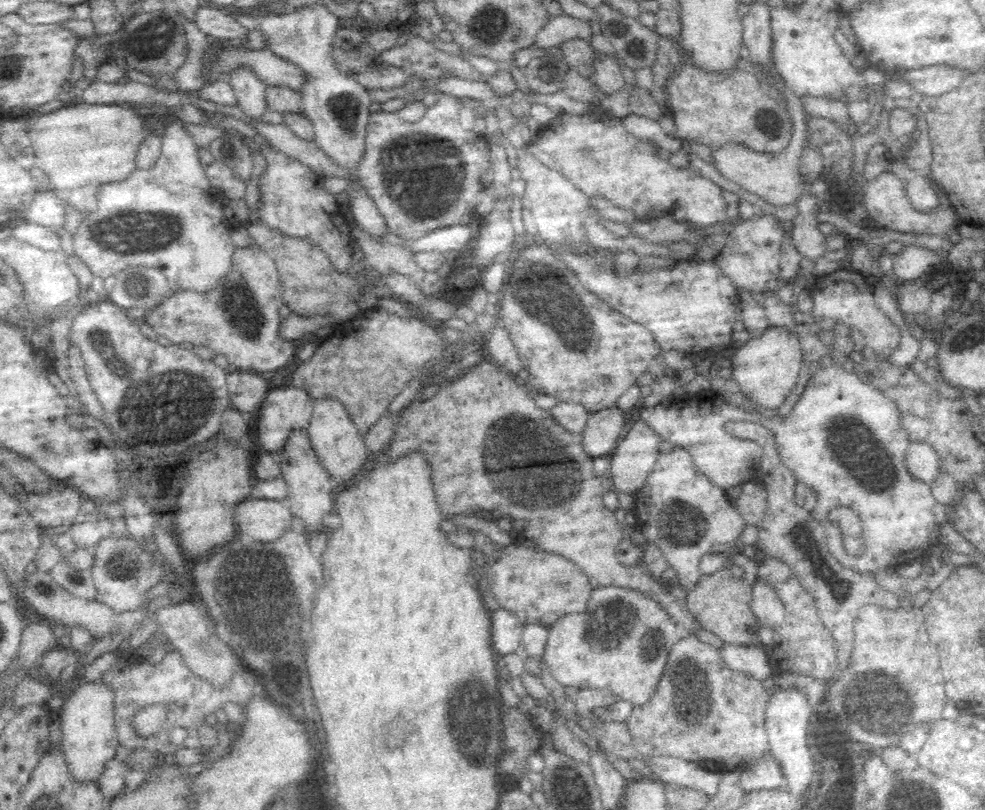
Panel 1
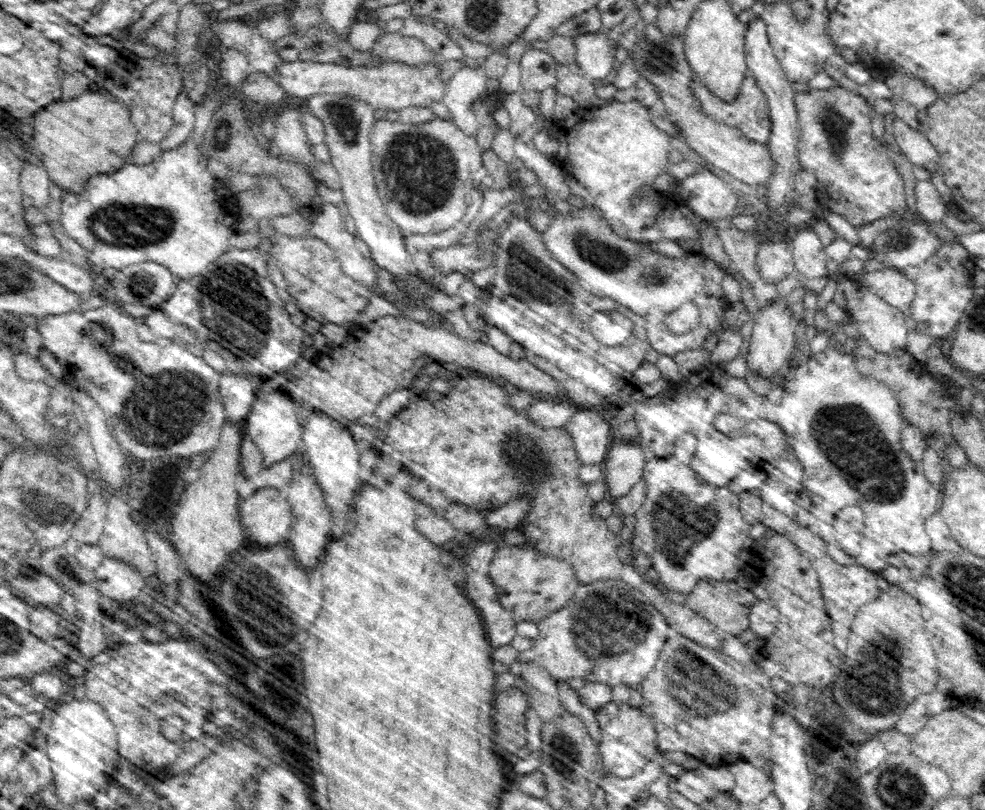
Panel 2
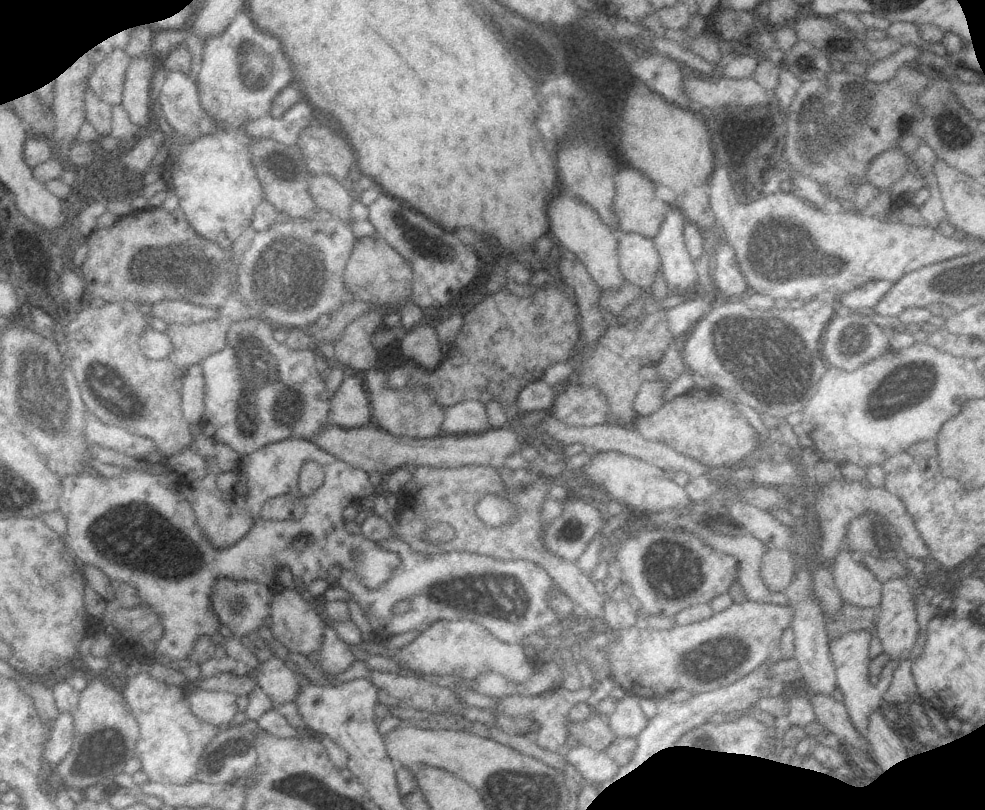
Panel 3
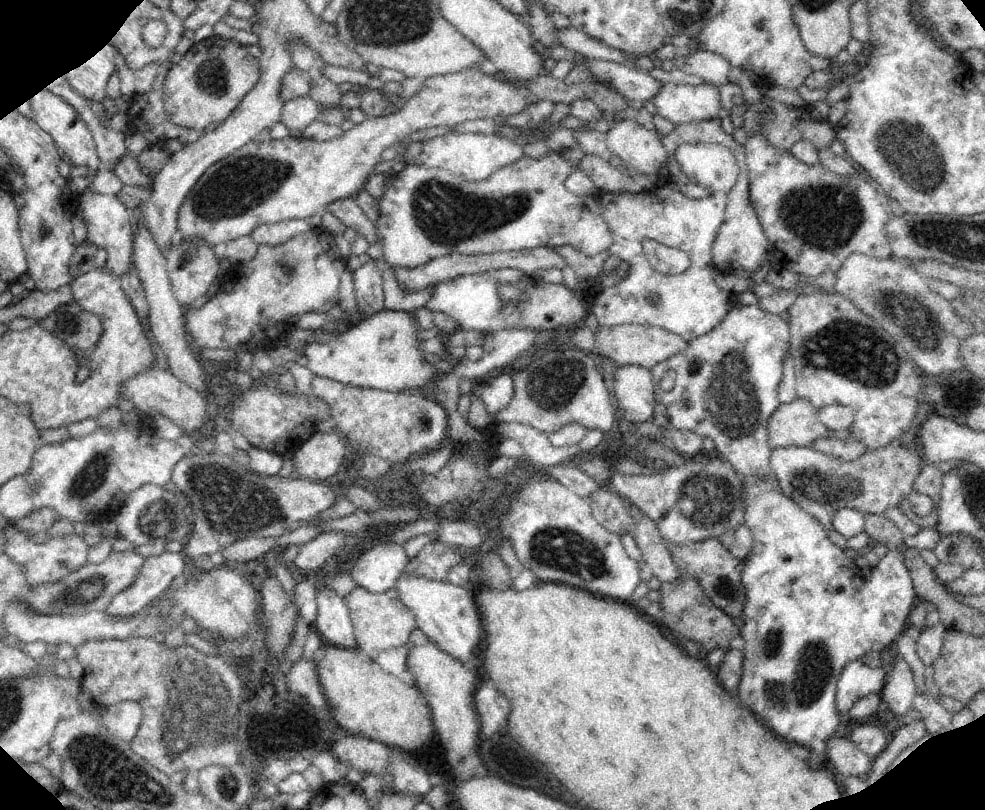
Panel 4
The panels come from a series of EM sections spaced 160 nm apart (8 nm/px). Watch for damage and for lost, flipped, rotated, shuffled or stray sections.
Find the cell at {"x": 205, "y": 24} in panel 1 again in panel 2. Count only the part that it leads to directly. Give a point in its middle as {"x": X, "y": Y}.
{"x": 237, "y": 34}

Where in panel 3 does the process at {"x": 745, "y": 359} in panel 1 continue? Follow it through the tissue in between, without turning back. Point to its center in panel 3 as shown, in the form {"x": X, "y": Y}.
{"x": 295, "y": 623}

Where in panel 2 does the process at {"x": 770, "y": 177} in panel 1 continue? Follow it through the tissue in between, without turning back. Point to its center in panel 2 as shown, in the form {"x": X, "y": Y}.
{"x": 660, "y": 60}

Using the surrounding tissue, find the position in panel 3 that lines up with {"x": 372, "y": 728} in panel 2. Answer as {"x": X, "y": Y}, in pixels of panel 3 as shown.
{"x": 438, "y": 65}

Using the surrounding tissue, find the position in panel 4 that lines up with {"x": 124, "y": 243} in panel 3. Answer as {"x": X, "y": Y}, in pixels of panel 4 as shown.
{"x": 882, "y": 505}

